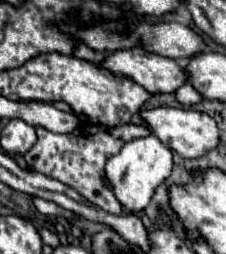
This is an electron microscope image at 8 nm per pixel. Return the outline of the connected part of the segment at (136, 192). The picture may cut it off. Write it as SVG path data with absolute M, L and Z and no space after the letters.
M151 134L147 138L137 138L127 142L119 154L111 156L105 166L105 176L111 184L115 198L121 202L125 212L137 214L145 210L145 206L151 202L157 186L169 178L171 166L173 166L171 150L157 136Z

